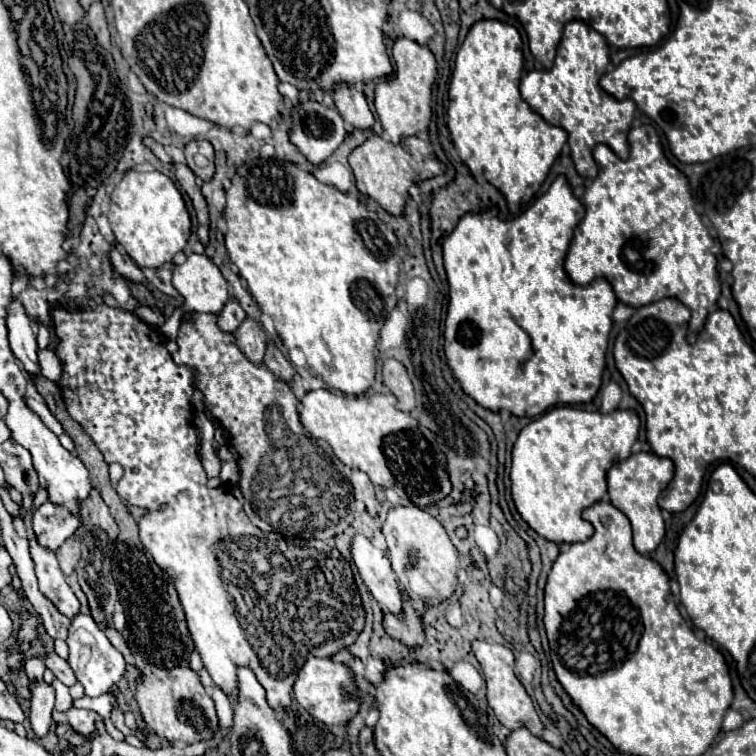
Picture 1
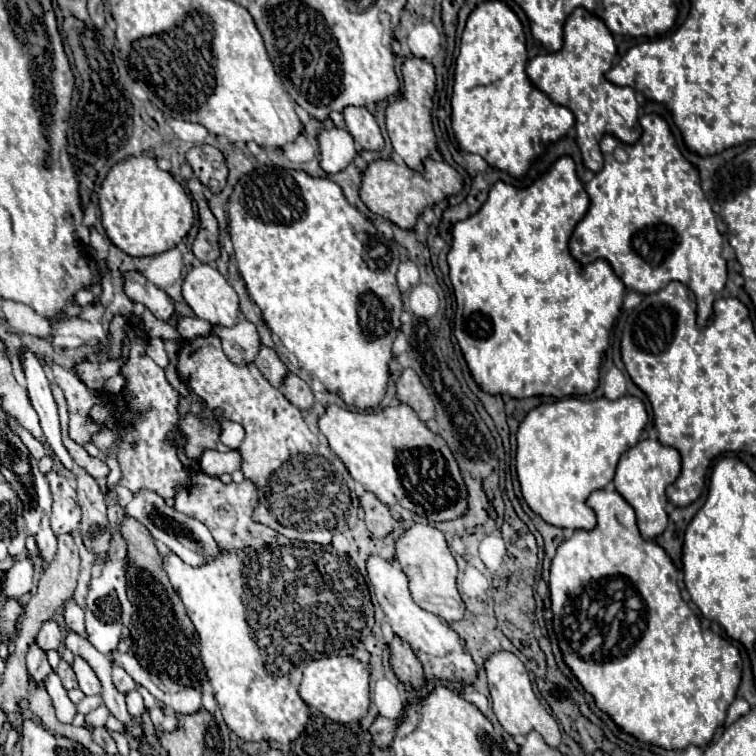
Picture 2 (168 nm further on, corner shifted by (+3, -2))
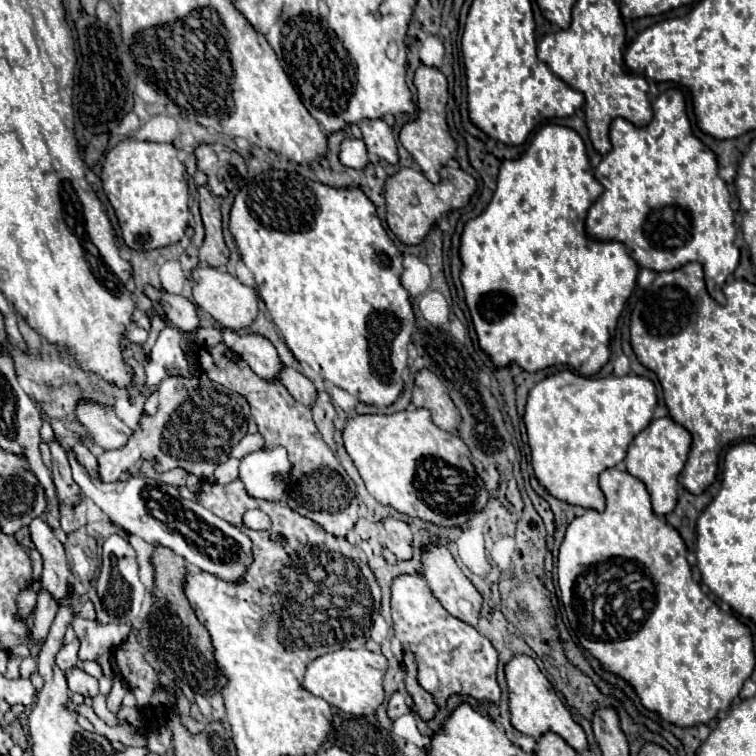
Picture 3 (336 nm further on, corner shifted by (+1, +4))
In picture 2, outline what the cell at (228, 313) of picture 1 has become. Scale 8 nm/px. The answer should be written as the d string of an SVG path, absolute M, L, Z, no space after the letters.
M240 319L234 327L220 327L220 329L214 329L214 333L220 337L222 349L230 357L230 361L238 365L254 361L260 339L258 339L256 327L250 321Z

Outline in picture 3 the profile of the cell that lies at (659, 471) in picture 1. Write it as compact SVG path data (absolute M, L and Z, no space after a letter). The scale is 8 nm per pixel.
M670 417L654 419L644 431L640 431L626 453L626 471L646 483L648 493L652 497L652 509L656 515L668 515L676 507L678 497L678 475L684 469L692 437L688 429L672 421Z

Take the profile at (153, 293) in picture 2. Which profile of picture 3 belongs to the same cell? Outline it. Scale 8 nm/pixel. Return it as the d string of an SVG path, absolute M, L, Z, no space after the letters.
M146 287L146 295L152 301L158 301L164 305L164 313L166 319L170 321L170 325L174 325L176 329L180 329L182 333L196 333L200 319L196 315L196 305L180 295L170 295L170 293L162 293L156 291L154 287Z

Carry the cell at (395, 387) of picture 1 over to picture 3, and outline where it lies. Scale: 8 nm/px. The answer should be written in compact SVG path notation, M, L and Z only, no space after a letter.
M422 369L416 375L416 383L412 389L412 403L416 407L424 407L432 413L434 423L444 431L456 431L460 425L460 411L454 401L448 397L444 383L428 369Z

